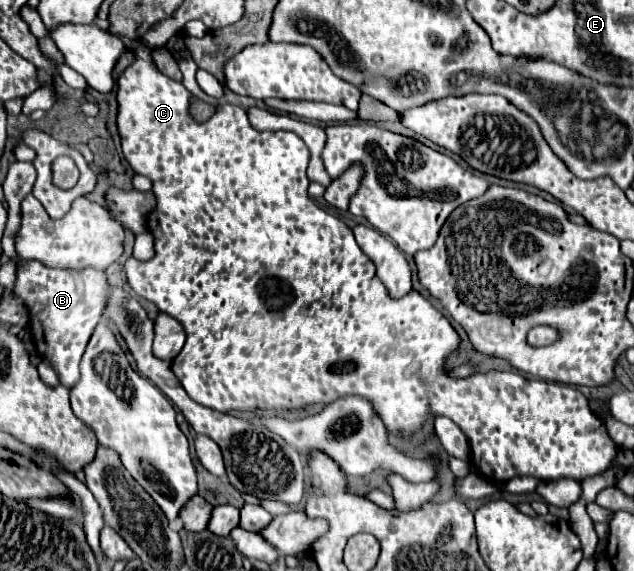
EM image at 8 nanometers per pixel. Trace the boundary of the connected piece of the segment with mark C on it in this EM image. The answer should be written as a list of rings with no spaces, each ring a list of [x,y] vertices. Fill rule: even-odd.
[[[137,40],[131,46],[131,50],[135,52],[135,62],[119,76],[117,90],[115,90],[115,98],[119,106],[117,130],[121,136],[121,150],[125,160],[129,162],[135,174],[143,174],[153,182],[151,192],[157,204],[147,216],[147,228],[155,238],[155,256],[149,262],[139,262],[135,258],[129,258],[125,262],[125,274],[137,296],[151,300],[161,312],[179,320],[181,326],[185,328],[185,334],[187,334],[185,346],[181,354],[177,354],[177,358],[173,360],[171,368],[175,376],[181,380],[191,400],[207,408],[213,408],[217,412],[231,412],[231,410],[255,412],[255,410],[267,410],[267,408],[295,410],[315,402],[329,404],[345,394],[359,394],[359,396],[365,396],[369,402],[373,402],[387,430],[401,436],[415,432],[429,414],[447,416],[467,434],[471,450],[473,450],[475,468],[489,480],[497,480],[497,482],[507,482],[509,478],[521,476],[521,474],[537,476],[541,480],[573,478],[581,482],[589,476],[603,474],[611,466],[611,460],[617,454],[617,446],[609,438],[607,428],[603,426],[603,420],[589,410],[587,398],[577,388],[557,382],[525,378],[513,372],[487,372],[487,374],[475,374],[475,376],[459,378],[459,380],[449,378],[445,374],[443,362],[459,346],[457,332],[451,328],[449,320],[439,310],[435,310],[419,292],[411,290],[409,296],[403,296],[401,300],[389,298],[389,294],[385,292],[385,286],[381,284],[381,280],[377,280],[375,265],[361,252],[361,248],[353,240],[353,232],[341,220],[323,212],[323,209],[307,196],[310,180],[305,170],[311,156],[309,156],[309,148],[297,134],[287,130],[259,132],[251,128],[245,110],[233,104],[217,106],[217,112],[207,122],[197,122],[189,114],[189,102],[187,102],[187,98],[193,98],[193,94],[181,82],[175,82],[157,70],[151,58],[151,50],[141,40]],[[333,364],[351,364],[353,368],[347,372],[331,372],[329,368]]]

